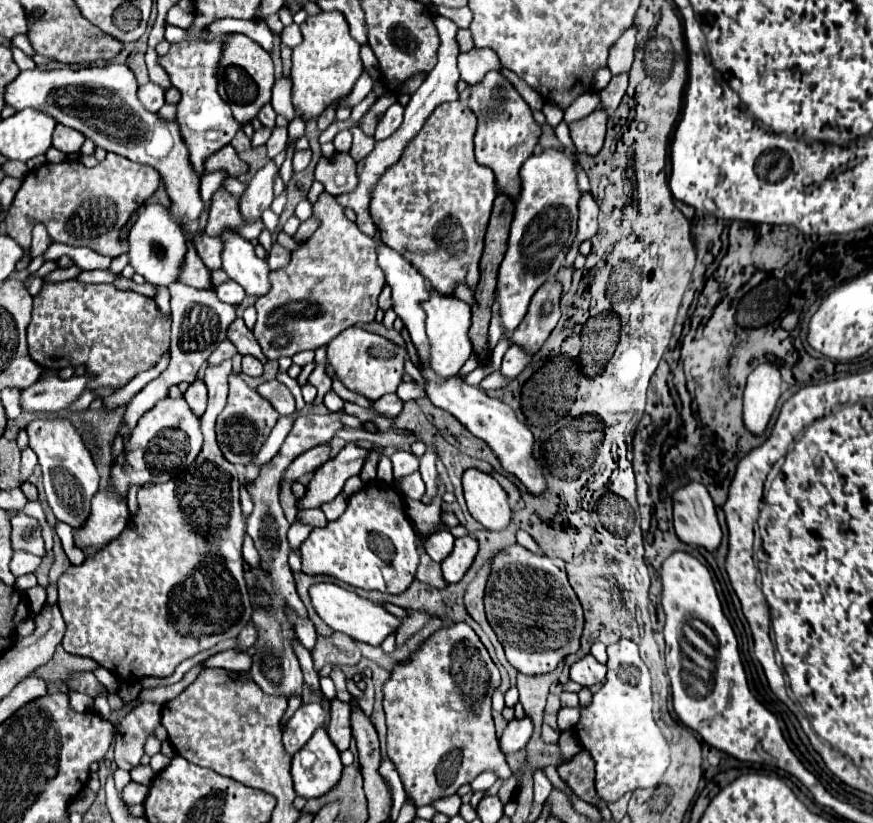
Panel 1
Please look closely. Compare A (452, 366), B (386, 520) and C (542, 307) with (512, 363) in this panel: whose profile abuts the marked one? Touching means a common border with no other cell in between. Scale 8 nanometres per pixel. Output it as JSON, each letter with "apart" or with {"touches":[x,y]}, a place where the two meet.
{"A":"apart","B":"apart","C":{"touches":[522,348]}}

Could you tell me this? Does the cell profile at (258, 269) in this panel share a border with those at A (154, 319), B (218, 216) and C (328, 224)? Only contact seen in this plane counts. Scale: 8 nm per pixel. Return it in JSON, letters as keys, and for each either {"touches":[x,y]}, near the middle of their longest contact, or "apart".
{"A":"apart","B":{"touches":[227,226]},"C":{"touches":[269,285]}}

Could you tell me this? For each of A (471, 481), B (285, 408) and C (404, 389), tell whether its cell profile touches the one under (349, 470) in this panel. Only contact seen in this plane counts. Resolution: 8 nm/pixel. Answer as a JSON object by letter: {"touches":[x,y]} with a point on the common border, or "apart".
{"A":"apart","B":"apart","C":"apart"}

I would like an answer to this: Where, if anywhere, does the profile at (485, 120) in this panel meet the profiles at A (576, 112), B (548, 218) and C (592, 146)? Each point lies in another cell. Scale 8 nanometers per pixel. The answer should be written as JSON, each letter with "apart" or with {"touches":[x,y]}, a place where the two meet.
{"A":"apart","B":{"touches":[521,177]},"C":"apart"}

